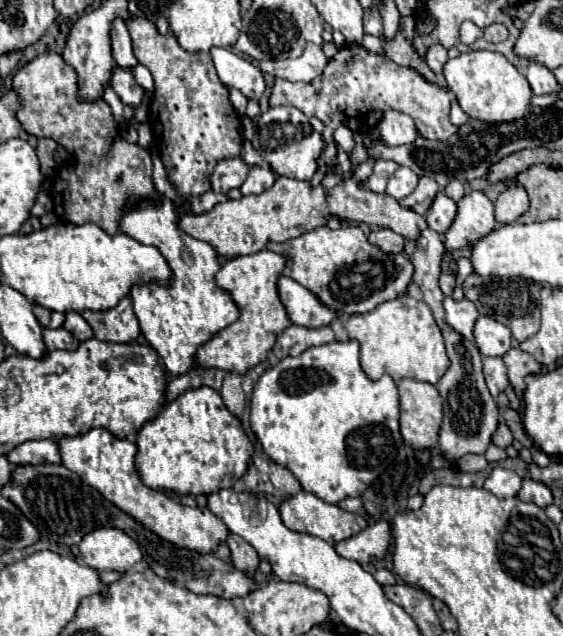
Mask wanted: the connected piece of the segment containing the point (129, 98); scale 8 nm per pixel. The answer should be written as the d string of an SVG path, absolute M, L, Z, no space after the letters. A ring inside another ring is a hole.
M115 68L111 84L113 84L113 88L119 94L123 104L127 104L131 108L137 108L141 104L145 90L133 80L133 74L131 74L129 68L127 70L125 68Z

